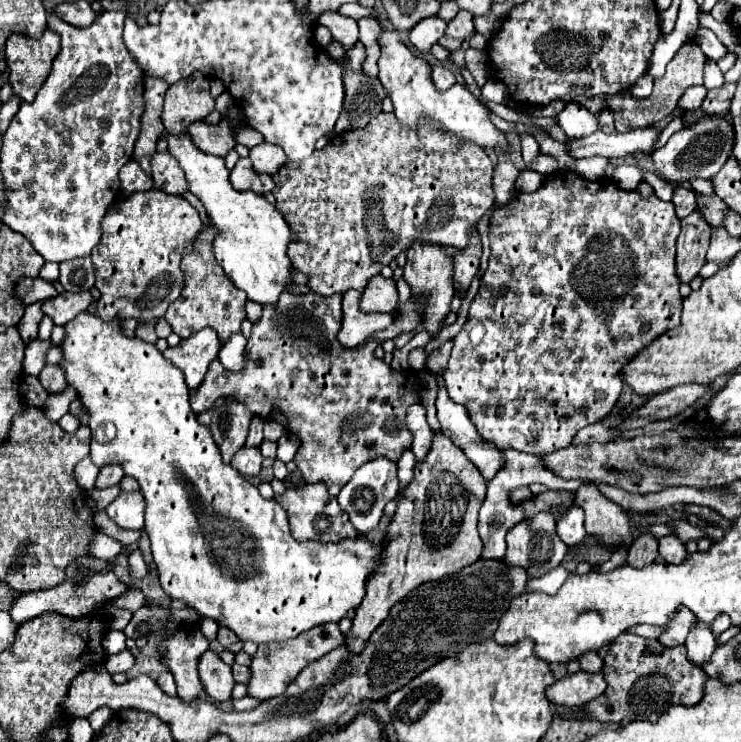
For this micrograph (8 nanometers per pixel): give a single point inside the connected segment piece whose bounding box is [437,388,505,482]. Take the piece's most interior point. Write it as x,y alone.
456,425

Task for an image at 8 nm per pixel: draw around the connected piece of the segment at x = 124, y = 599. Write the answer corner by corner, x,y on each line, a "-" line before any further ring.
131,588
127,594
123,594
121,598
113,600
111,604
113,604
115,608
127,608
127,610
135,612
135,610
139,610
139,608
145,604
145,598
143,598
143,592
141,592
141,590

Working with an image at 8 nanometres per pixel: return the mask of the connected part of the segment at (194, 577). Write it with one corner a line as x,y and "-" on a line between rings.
83,312
81,316
75,316
69,324
65,324
65,338
59,342
59,348
63,352
63,360
59,366
65,372
65,380
69,386
77,390
77,398
83,402
87,414
89,414
89,428
91,428
91,458
93,462
101,468
103,464
119,464
123,466
127,476
133,476
143,492
145,498
145,530
151,540
151,550
153,550
153,562
157,564
159,570
159,580
161,588
175,600
183,600
187,606
197,610
205,618
213,618
219,626
227,626
233,630
239,640
253,640
257,644
261,642
285,642
291,638
297,638
301,632
307,632
309,628
327,624
327,622
339,622
341,618
347,616
351,608
357,608
365,596
365,584
369,576
373,574
375,564
379,564
381,554
383,554
383,542
373,544
367,536
359,534
353,540
341,540
337,544
321,544
321,542
297,542
291,536
289,528
289,516
285,508
277,500
265,500
257,486
253,486
243,474
233,470
231,464
225,464
221,460
221,452
209,432
199,420
195,420
195,412
191,410
189,404
189,388
185,386
183,372
175,368
169,360
163,358
163,354
155,348
154,344
143,342
143,340
129,340
127,336
121,334
119,330
119,320
103,322
99,316

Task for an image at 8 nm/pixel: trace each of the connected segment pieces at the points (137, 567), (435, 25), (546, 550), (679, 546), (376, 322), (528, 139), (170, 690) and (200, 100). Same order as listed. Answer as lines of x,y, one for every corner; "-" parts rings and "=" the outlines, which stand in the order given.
135,550
131,556
129,556
129,574
133,578
143,578
147,574
147,564
143,562
143,556
141,556
141,550
=
429,16
421,20
413,30
411,30
411,44
419,52
431,50
433,44
439,42
439,38
445,34
445,22
439,16
=
541,512
531,522
525,522
525,524
519,522
509,530
507,552
503,562
511,568
513,566
525,568
527,576
543,576
549,570
557,568
565,554
567,554
567,548
565,544
561,544
561,538
557,538
557,532
555,532
555,518
549,512
=
663,536
659,540
659,552
661,552
661,560
667,560
669,564
681,564
685,556
689,556
685,542
677,540
677,536
=
353,292
343,294
343,322
337,340
343,348
355,348
365,342
373,332
385,330
393,322
391,314
367,316
359,310
359,302
353,302
=
521,134
521,148
523,148
525,164
531,164
531,160
535,160
535,156
539,156
539,144
531,134
=
163,672
163,674
157,678
157,684
159,684
159,688
161,688
165,694
169,694
169,696
175,696
175,694
177,694
177,690
175,690
175,680
173,680
173,674
171,674
171,672
=
201,72
179,80
165,92
163,126
167,134
179,136
193,122
205,120
215,110
215,100
209,94
209,78

